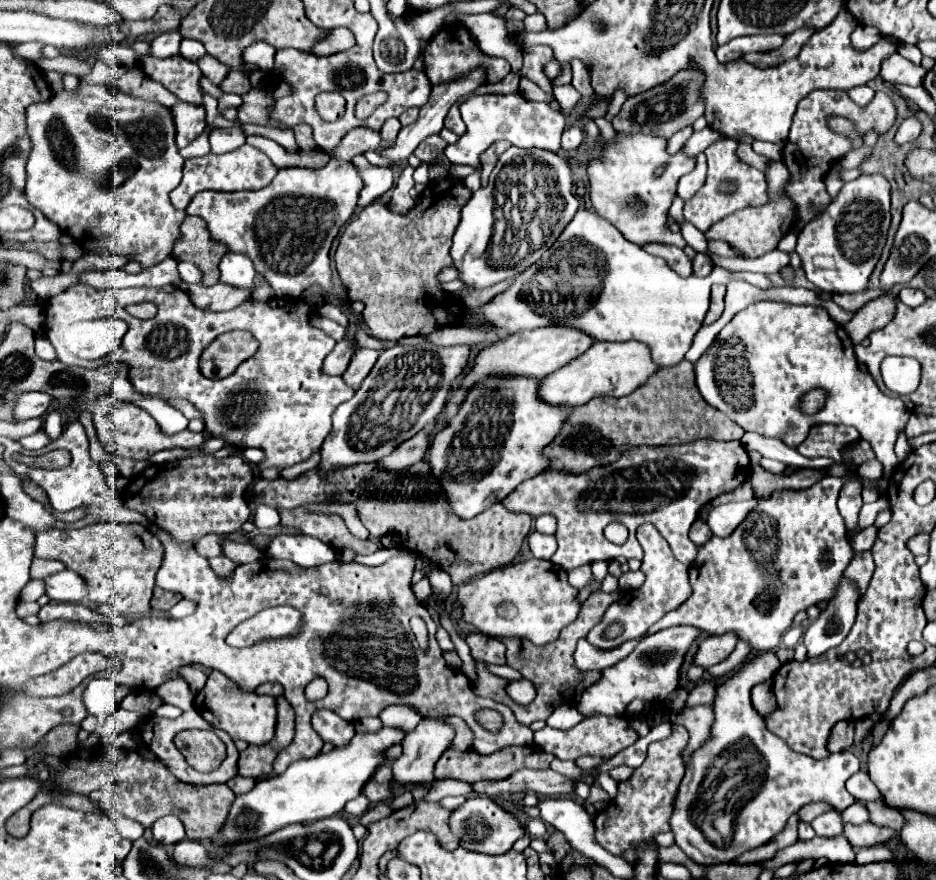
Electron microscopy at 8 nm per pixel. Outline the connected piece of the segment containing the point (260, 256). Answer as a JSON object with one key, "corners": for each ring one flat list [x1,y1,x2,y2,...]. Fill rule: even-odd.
{"corners":[[330,160,324,168,280,168,276,178,260,190,198,192,186,206,186,214,204,218,212,238,226,244,228,250,244,252,252,256,256,272,276,290,276,296,298,298,304,290,308,290,314,284,322,288,322,296,332,296,334,284,330,270,330,246,338,230,354,214,358,206,360,188,362,188,362,176,352,162]]}

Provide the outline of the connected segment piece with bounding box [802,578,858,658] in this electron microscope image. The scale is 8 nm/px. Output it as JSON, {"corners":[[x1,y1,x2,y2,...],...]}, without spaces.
{"corners":[[842,578,836,598,828,602,826,610,820,612,820,616,808,626,802,636,810,658,838,646,848,636,856,618,856,600,858,592,854,582]]}

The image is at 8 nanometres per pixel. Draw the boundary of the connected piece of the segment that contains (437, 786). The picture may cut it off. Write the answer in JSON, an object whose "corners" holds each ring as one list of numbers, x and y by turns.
{"corners":[[444,780,444,782,432,784,432,792,428,794,428,800,442,800,446,796,468,796,472,792,474,788,470,784,456,782,456,780]]}

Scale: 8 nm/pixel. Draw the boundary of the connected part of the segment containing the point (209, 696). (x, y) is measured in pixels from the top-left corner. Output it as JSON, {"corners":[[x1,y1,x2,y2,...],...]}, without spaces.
{"corners":[[216,670,210,672,204,690,196,694,194,708,204,716,204,720,208,720,208,724,214,724,214,728,228,732,232,740,246,740,248,744,266,744,268,740,272,740,276,728,276,698,260,696,256,692,244,692,236,688,236,684,228,680,228,676]]}

